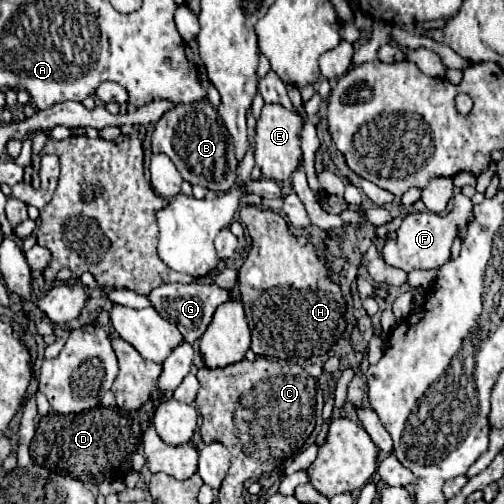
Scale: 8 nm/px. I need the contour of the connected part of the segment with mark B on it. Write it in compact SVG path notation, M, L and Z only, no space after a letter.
M208 101L176 105L158 123L152 135L152 151L166 153L182 177L192 185L204 185L210 191L228 191L236 183L236 157L232 139L222 117Z

